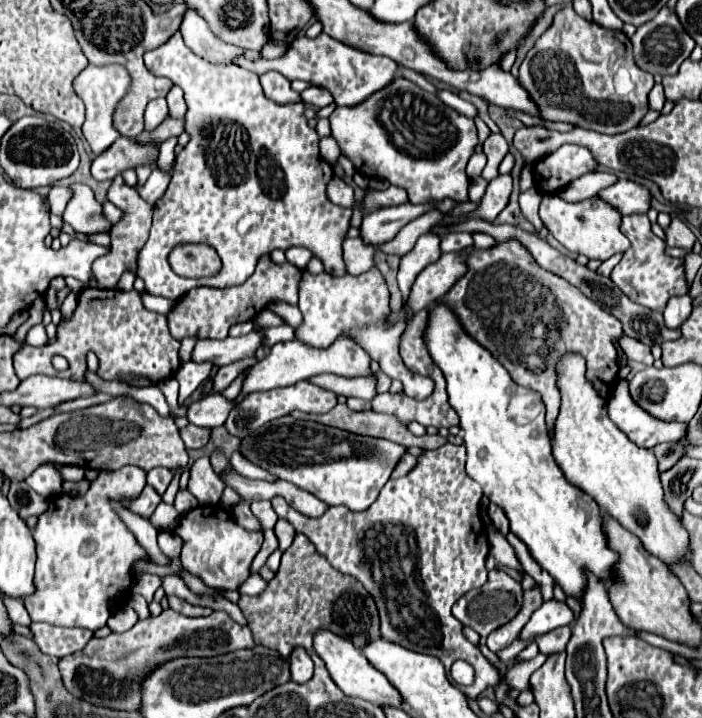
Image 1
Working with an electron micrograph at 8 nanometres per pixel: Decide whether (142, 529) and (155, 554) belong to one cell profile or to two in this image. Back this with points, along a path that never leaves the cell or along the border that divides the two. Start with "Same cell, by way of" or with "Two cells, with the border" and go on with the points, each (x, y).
Same cell, by way of (147, 542)

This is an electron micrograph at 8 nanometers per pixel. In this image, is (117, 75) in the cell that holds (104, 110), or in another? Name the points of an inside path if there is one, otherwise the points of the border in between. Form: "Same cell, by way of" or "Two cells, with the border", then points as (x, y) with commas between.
Same cell, by way of (114, 98)

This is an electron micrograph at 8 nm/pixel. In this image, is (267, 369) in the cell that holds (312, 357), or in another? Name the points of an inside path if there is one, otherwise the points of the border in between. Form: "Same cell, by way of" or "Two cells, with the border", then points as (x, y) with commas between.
Same cell, by way of (289, 370)

